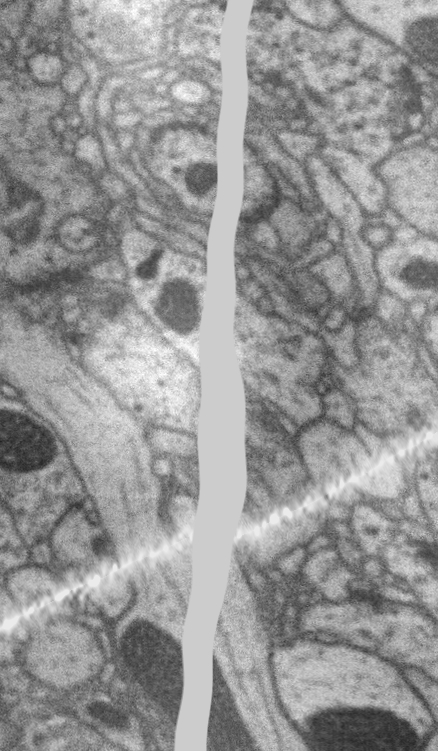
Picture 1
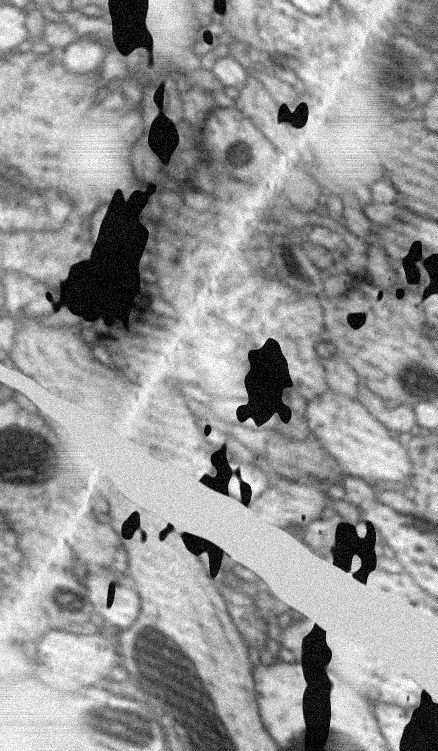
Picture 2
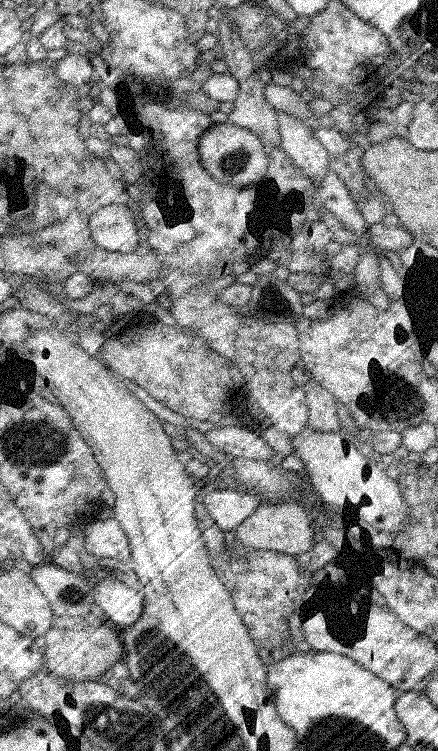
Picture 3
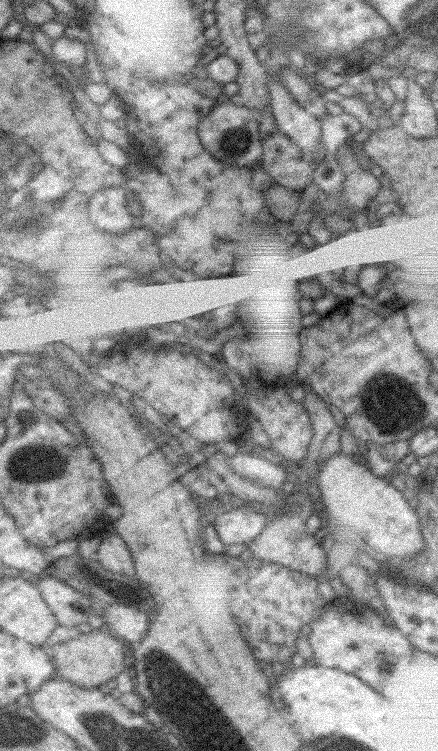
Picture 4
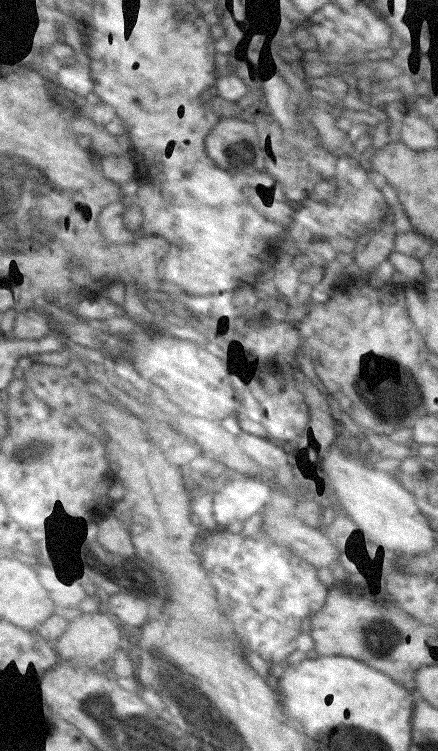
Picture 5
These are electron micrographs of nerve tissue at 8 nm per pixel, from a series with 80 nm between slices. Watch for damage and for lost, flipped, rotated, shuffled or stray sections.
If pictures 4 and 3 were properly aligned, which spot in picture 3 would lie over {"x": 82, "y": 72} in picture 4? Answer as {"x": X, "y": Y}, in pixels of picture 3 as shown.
{"x": 86, "y": 93}

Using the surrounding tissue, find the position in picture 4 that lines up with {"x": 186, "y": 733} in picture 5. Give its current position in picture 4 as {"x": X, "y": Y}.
{"x": 189, "y": 747}

